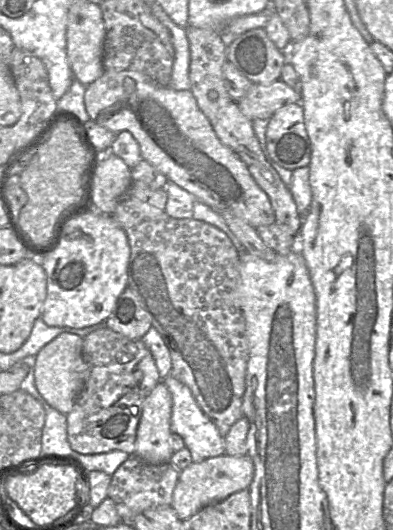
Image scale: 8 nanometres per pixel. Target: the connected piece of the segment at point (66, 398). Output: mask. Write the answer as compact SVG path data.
M64 332L45 345L36 355L36 388L49 406L64 415L72 410L89 375L89 366L83 356L83 344L83 338Z

